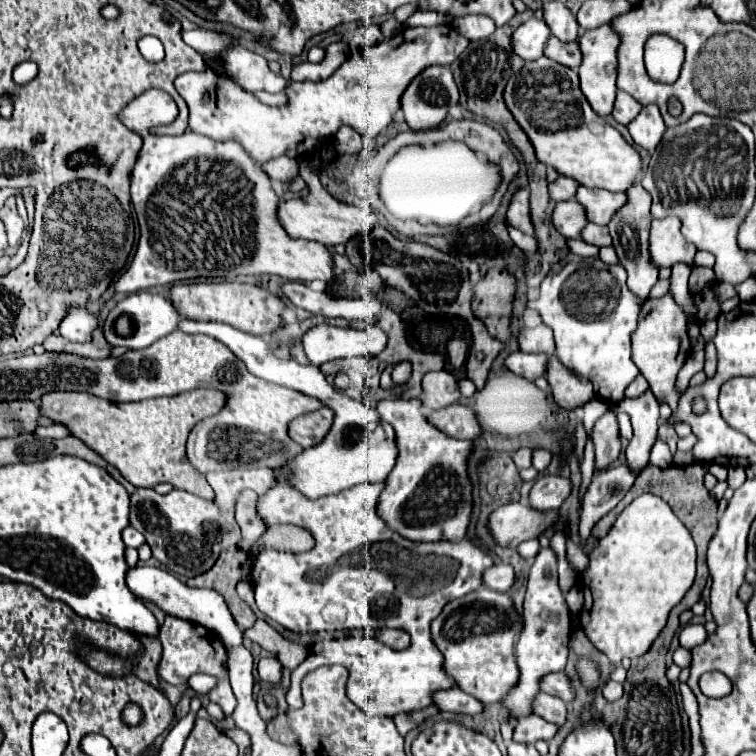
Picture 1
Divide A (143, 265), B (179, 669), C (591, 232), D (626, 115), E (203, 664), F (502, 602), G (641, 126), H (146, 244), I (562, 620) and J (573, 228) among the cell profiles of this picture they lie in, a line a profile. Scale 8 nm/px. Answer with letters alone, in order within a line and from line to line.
A H
B E
C
D
F
G
I
J

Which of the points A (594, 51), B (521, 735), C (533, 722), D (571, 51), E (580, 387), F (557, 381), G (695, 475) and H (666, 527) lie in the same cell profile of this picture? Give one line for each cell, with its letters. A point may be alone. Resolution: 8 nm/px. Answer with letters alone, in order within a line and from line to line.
A
B C
D
E F
G
H

